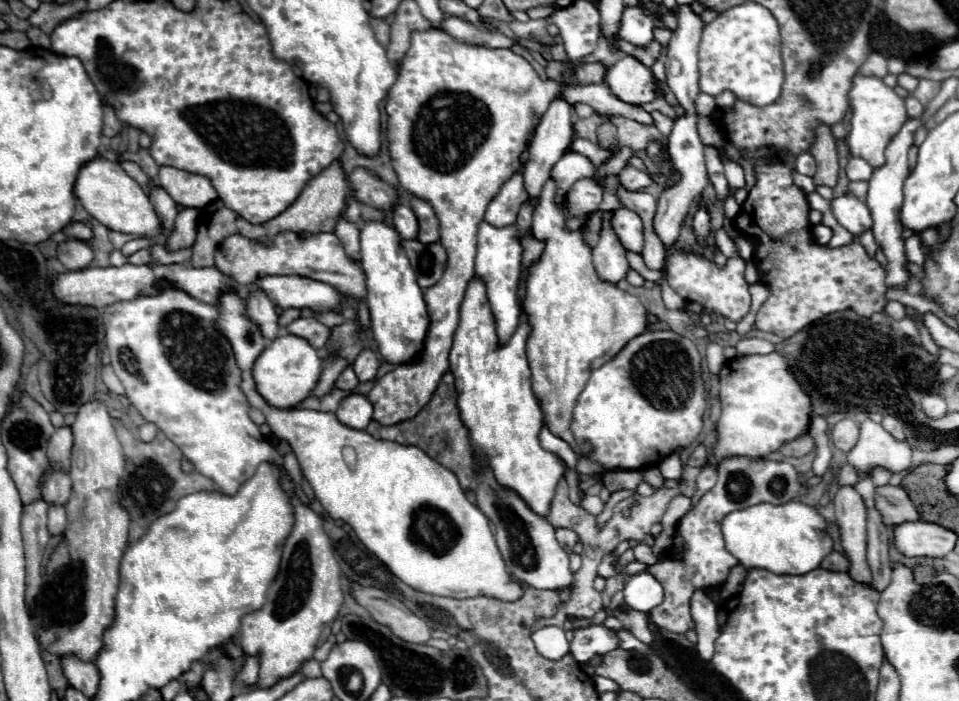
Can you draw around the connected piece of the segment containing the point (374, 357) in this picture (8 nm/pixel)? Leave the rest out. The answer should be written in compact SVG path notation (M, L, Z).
M364 348L358 358L352 362L352 370L356 372L358 380L360 382L368 382L368 380L374 380L376 378L376 372L378 372L378 366L380 366L380 358L374 350L370 348Z

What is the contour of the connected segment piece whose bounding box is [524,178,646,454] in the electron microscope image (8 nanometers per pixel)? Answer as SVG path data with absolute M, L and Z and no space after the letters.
M548 178L538 198L538 206L532 214L532 236L544 242L544 250L542 256L528 266L524 312L528 314L530 334L526 350L528 350L528 364L532 370L532 388L544 412L546 424L550 424L550 430L556 436L562 436L562 440L570 440L570 446L578 454L586 454L590 448L586 448L586 444L578 444L570 432L570 418L576 398L586 386L590 372L598 368L598 364L604 364L606 360L610 360L610 356L616 356L634 336L646 330L646 308L636 296L620 290L612 282L598 278L592 266L592 248L584 240L584 226L578 230L566 228L568 214L564 204L556 202L556 190L558 190L556 182Z

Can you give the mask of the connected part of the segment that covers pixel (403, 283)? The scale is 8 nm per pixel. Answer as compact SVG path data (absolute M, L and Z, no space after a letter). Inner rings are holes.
M368 220L360 228L360 256L360 266L368 288L366 304L370 310L372 334L378 344L378 352L390 364L410 362L422 350L422 340L426 340L430 318L422 288L418 286L410 260L402 248L402 238L394 226L382 220Z

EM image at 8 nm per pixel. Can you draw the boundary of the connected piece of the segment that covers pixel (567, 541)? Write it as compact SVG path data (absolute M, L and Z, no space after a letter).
M556 528L556 540L560 542L560 546L566 550L566 552L572 552L574 544L578 542L578 536L574 532L570 532L568 528Z

